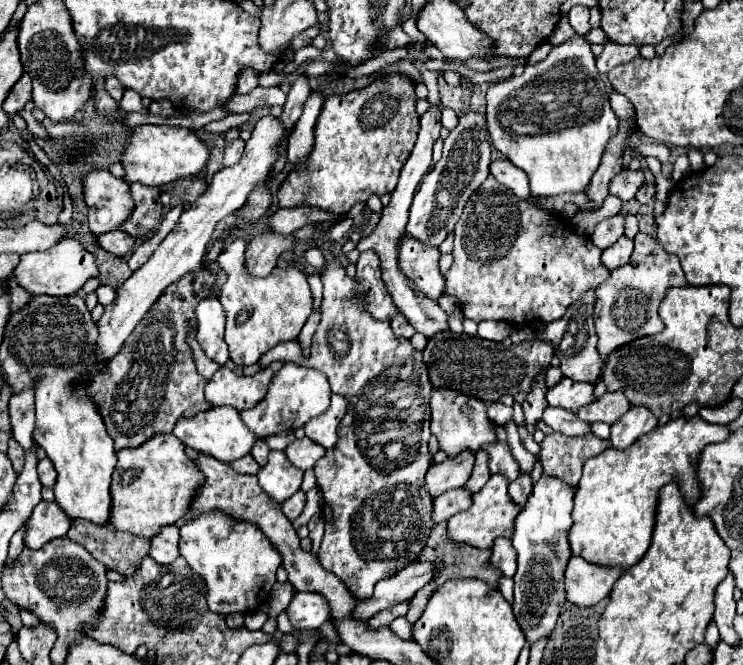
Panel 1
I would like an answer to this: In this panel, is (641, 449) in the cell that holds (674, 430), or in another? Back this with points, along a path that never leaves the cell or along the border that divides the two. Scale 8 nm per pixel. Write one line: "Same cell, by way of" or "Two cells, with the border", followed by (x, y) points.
Same cell, by way of (650, 443)

